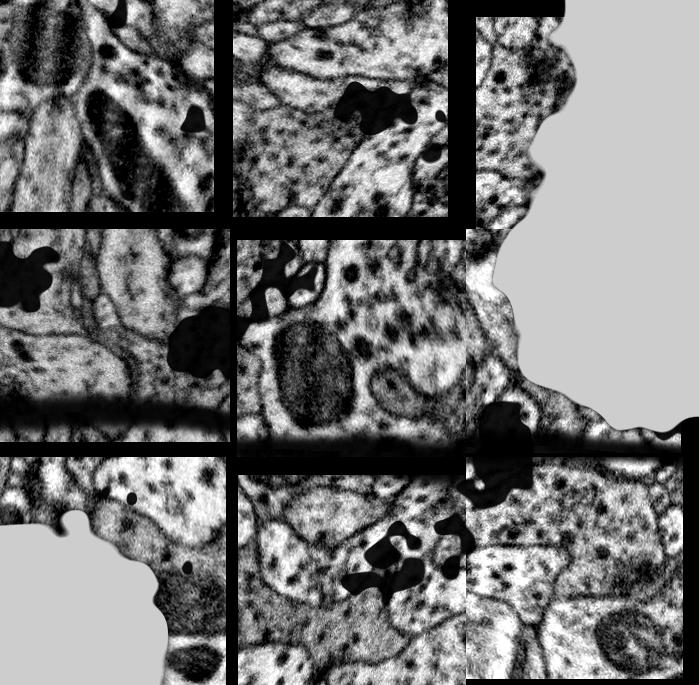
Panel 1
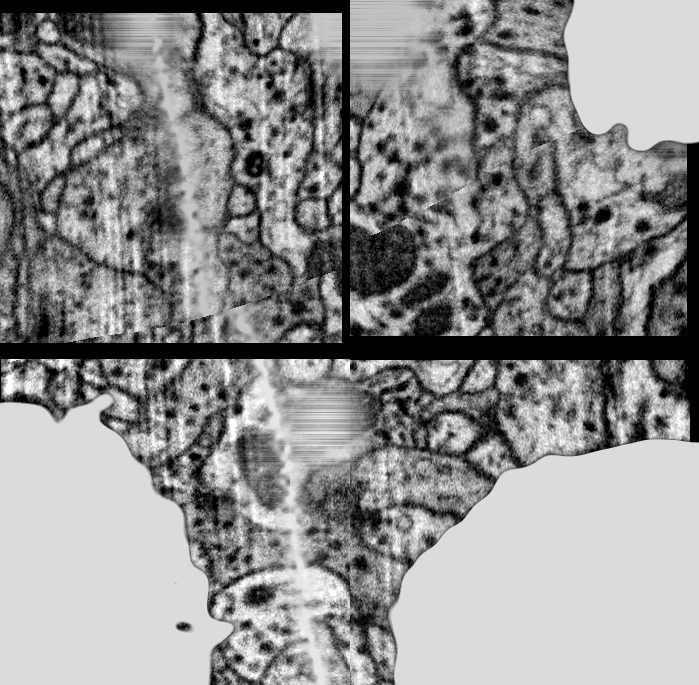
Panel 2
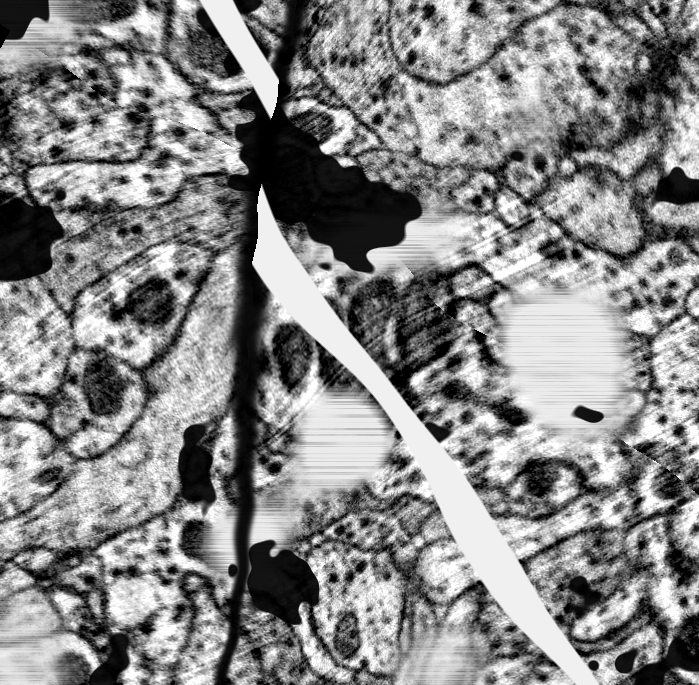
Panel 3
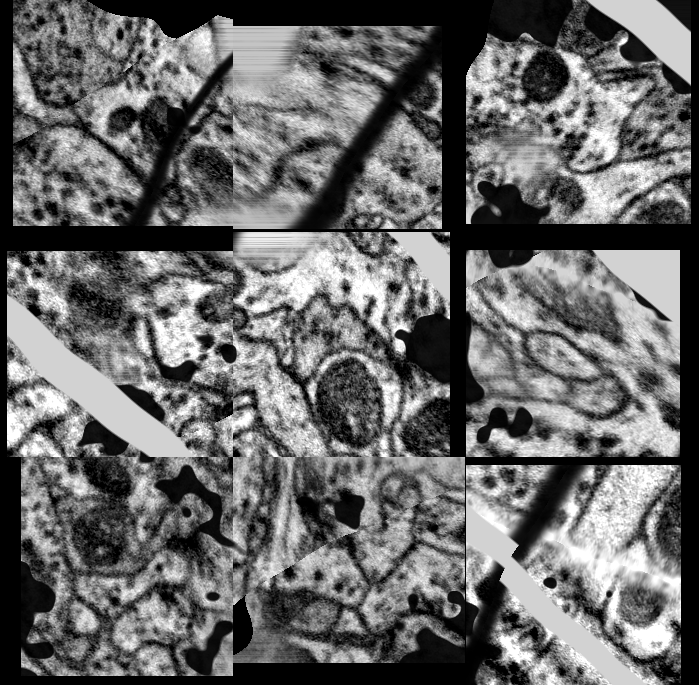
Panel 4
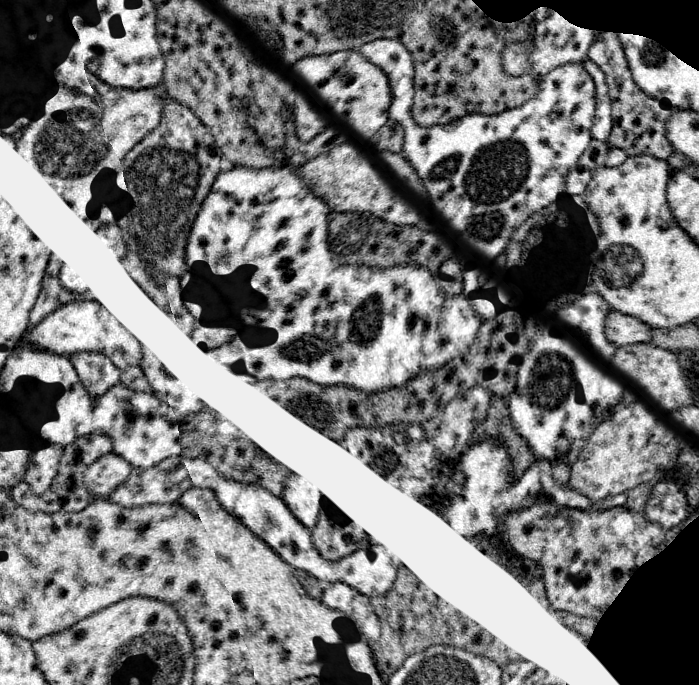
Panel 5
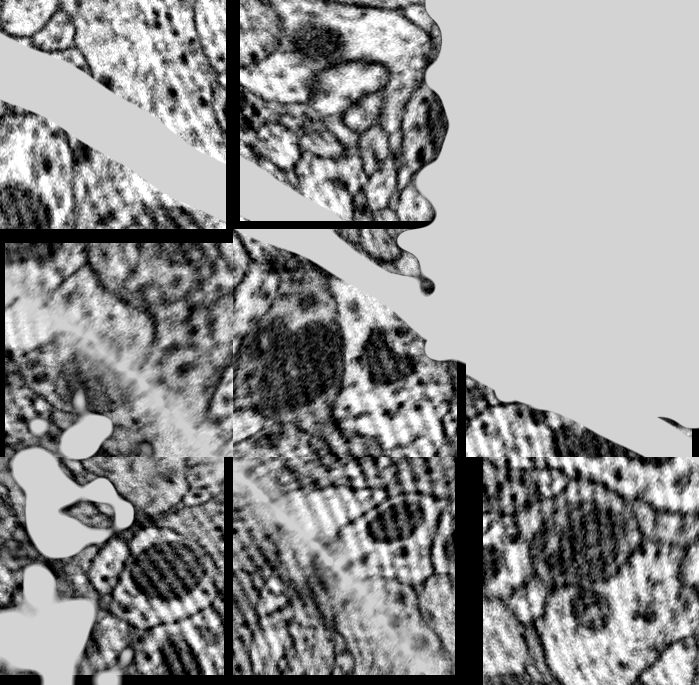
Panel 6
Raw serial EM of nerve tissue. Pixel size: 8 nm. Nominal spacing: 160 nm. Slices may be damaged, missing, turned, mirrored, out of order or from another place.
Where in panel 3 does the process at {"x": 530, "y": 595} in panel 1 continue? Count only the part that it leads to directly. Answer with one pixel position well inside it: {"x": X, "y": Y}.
{"x": 102, "y": 394}

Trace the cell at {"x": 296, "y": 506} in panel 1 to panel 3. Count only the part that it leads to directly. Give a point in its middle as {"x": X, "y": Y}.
{"x": 110, "y": 493}

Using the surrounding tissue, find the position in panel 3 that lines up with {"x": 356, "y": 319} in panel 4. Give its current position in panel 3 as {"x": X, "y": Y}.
{"x": 217, "y": 116}

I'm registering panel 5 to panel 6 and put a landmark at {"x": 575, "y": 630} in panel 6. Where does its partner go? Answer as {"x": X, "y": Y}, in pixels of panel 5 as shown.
{"x": 624, "y": 287}

